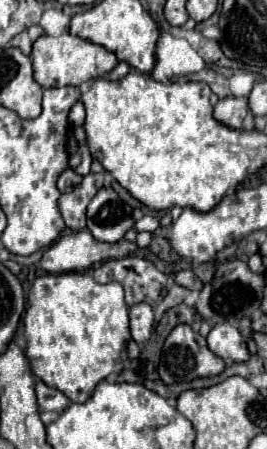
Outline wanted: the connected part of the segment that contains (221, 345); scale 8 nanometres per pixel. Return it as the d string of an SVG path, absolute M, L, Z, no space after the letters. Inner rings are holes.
M217 323L207 335L207 343L209 343L209 349L221 359L231 359L237 363L243 363L249 359L245 339L241 331L231 323Z

